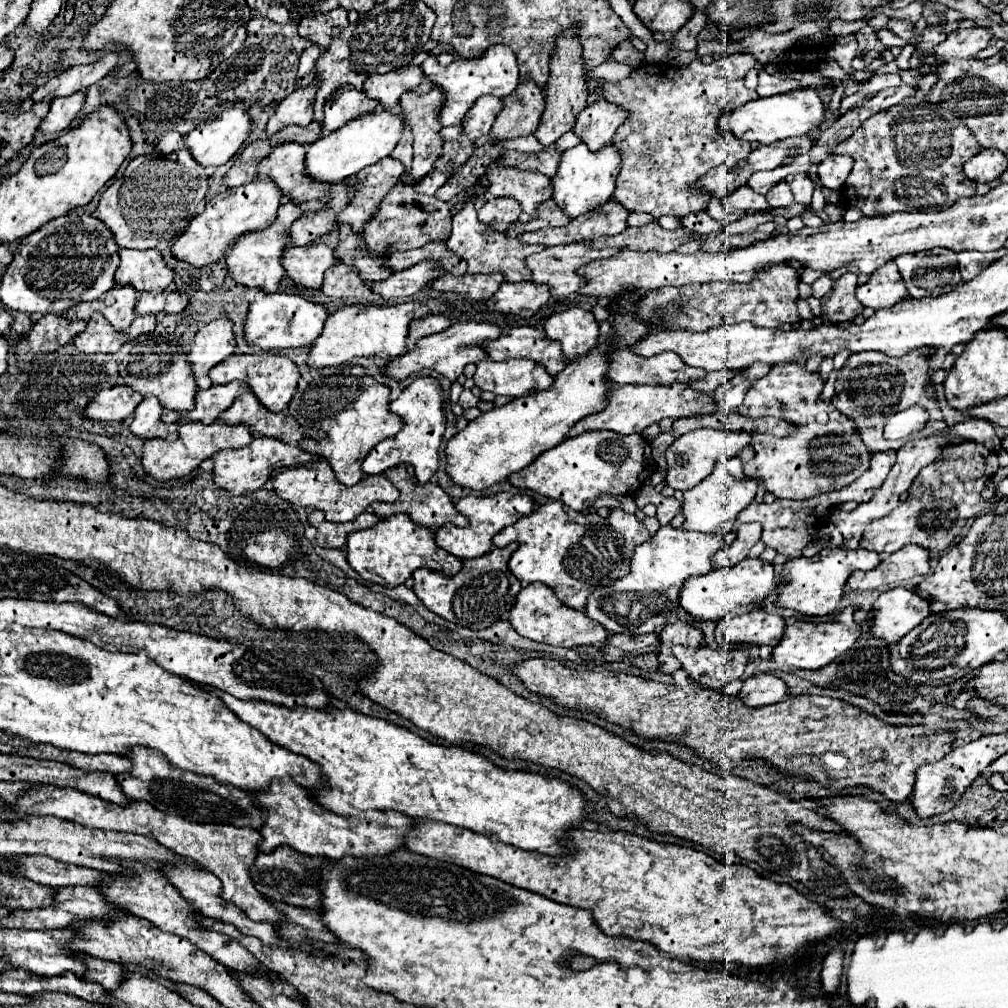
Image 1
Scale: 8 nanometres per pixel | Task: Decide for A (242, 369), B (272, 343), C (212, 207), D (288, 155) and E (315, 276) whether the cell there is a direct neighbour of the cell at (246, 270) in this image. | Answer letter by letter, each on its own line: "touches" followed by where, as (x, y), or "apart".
A: apart
B: touches (268, 293)
C: touches (253, 230)
D: touches (295, 204)
E: touches (281, 263)

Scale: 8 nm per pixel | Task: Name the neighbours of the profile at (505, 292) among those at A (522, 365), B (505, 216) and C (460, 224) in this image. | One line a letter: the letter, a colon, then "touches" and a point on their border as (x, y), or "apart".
A: apart
B: apart
C: touches (516, 281)

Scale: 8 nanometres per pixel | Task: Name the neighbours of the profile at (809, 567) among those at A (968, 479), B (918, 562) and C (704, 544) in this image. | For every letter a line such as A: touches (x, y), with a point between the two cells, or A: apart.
A: touches (870, 550)
B: touches (861, 570)
C: apart

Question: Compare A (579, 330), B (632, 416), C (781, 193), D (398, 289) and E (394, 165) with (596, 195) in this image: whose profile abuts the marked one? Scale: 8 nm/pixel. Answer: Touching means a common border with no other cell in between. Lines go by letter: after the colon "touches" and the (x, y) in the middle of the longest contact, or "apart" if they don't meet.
A: apart
B: apart
C: apart
D: apart
E: apart

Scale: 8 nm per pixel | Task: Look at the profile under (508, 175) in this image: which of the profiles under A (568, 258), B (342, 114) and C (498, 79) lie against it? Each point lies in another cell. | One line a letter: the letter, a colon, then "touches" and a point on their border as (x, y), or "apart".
A: apart
B: apart
C: apart

